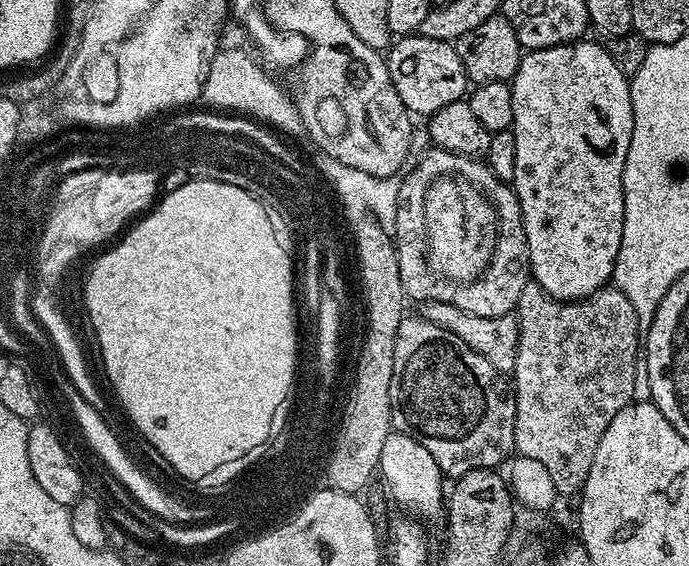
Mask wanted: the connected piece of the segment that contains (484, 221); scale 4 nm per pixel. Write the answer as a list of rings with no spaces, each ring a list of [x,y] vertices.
[[[449,174],[433,182],[424,195],[426,254],[454,276],[474,274],[496,248],[496,211],[483,191],[470,180]]]

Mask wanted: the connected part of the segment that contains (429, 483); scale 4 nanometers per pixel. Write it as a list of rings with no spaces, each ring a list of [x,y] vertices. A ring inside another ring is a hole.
[[[393,430],[382,445],[382,458],[378,469],[379,475],[384,475],[388,483],[388,492],[404,508],[409,508],[411,515],[416,518],[420,516],[436,516],[445,511],[446,491],[444,492],[445,473],[438,466],[434,454],[426,450],[414,438],[410,438],[405,432]]]

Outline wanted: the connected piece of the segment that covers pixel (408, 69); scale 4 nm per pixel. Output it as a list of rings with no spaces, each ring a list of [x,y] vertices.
[[[419,34],[401,36],[387,49],[386,59],[398,98],[402,98],[409,113],[417,117],[427,118],[469,91],[470,81],[462,66],[462,58],[458,58],[455,47],[447,40]]]

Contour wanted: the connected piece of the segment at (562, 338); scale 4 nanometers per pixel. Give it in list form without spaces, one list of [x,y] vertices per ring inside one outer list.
[[[530,282],[518,298],[514,315],[520,327],[514,373],[516,452],[546,466],[550,478],[554,478],[557,497],[579,497],[606,426],[610,426],[618,410],[633,403],[636,394],[634,374],[642,360],[642,329],[636,321],[634,306],[615,286],[599,288],[585,300],[566,301],[556,300],[542,286]]]

